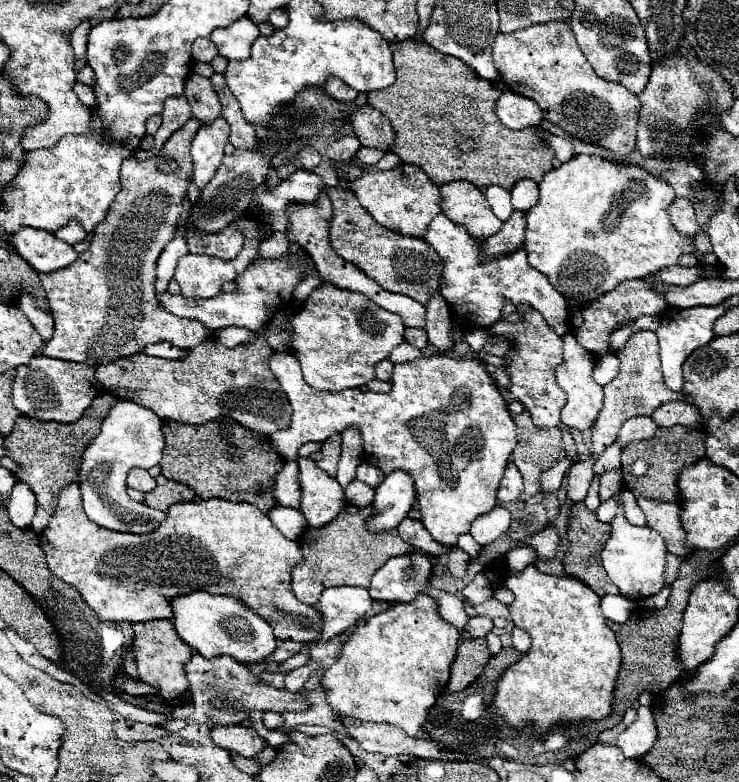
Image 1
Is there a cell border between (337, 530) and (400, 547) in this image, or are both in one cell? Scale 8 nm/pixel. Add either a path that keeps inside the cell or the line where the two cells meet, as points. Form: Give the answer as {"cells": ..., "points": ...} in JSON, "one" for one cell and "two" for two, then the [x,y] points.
{"cells":"one","points":[[338,531]]}

